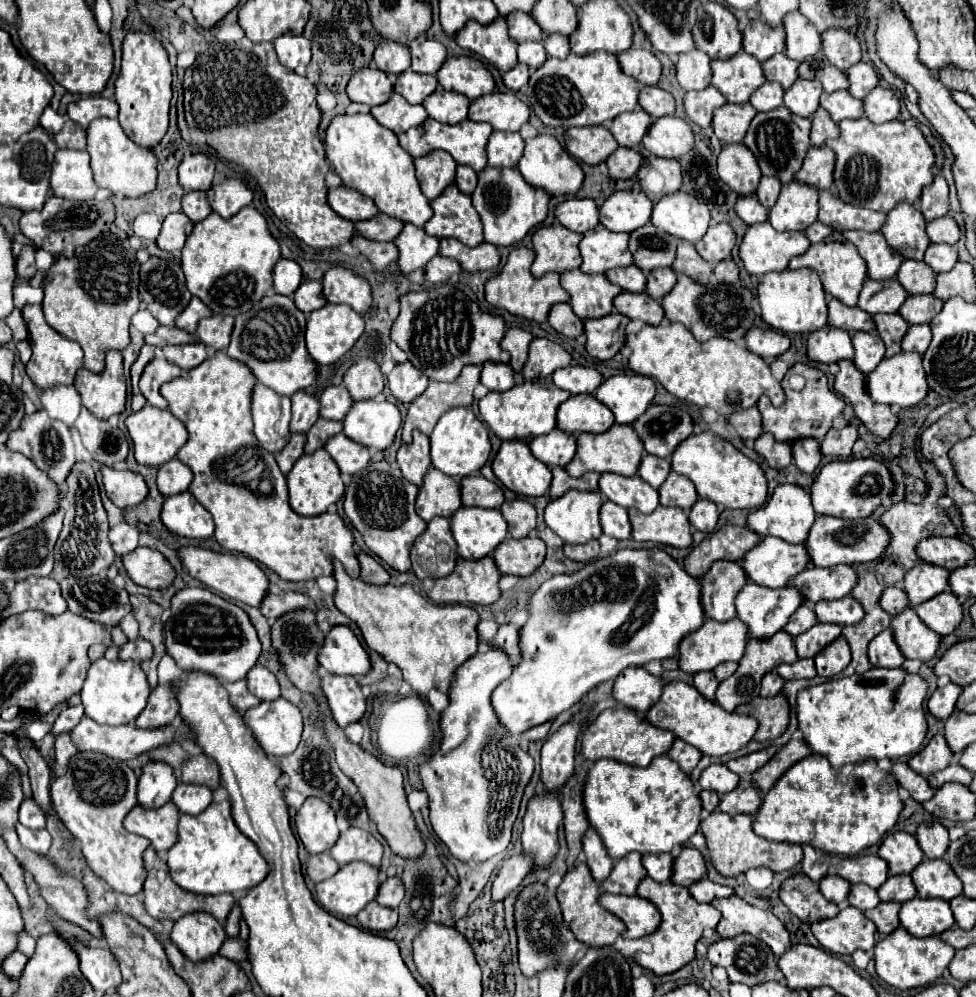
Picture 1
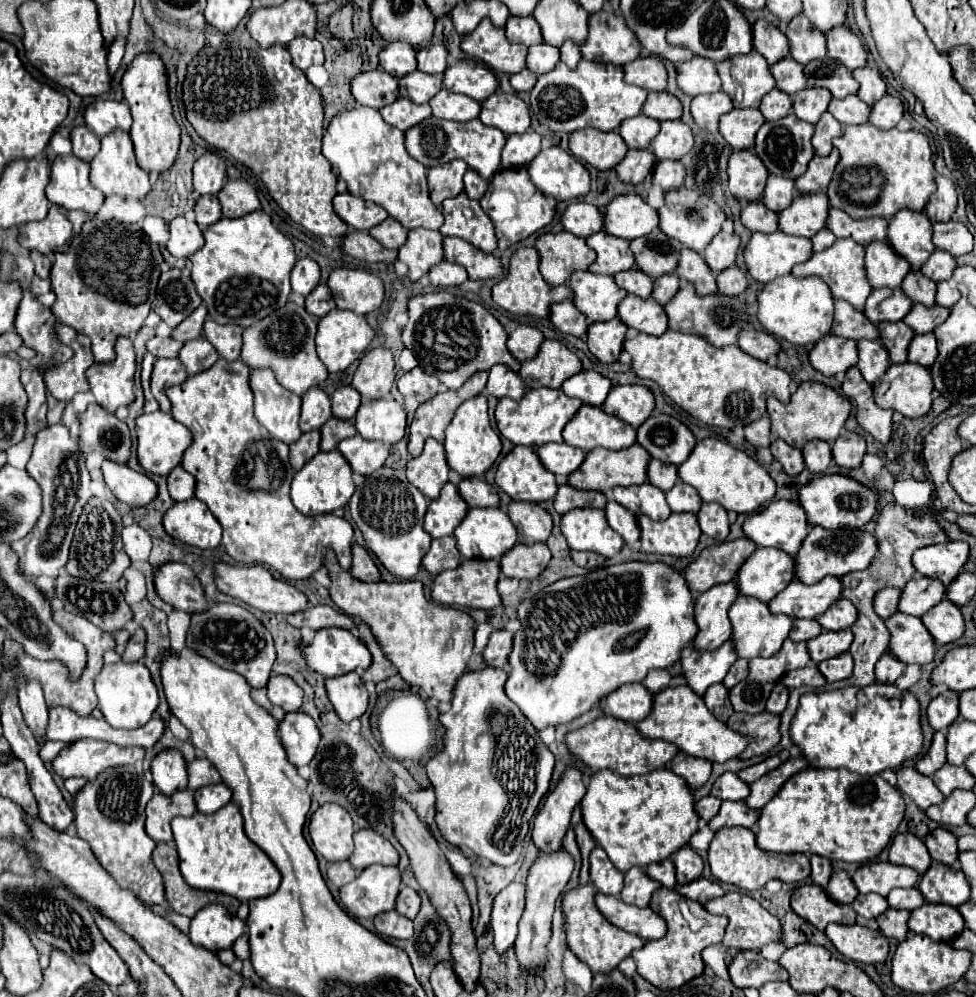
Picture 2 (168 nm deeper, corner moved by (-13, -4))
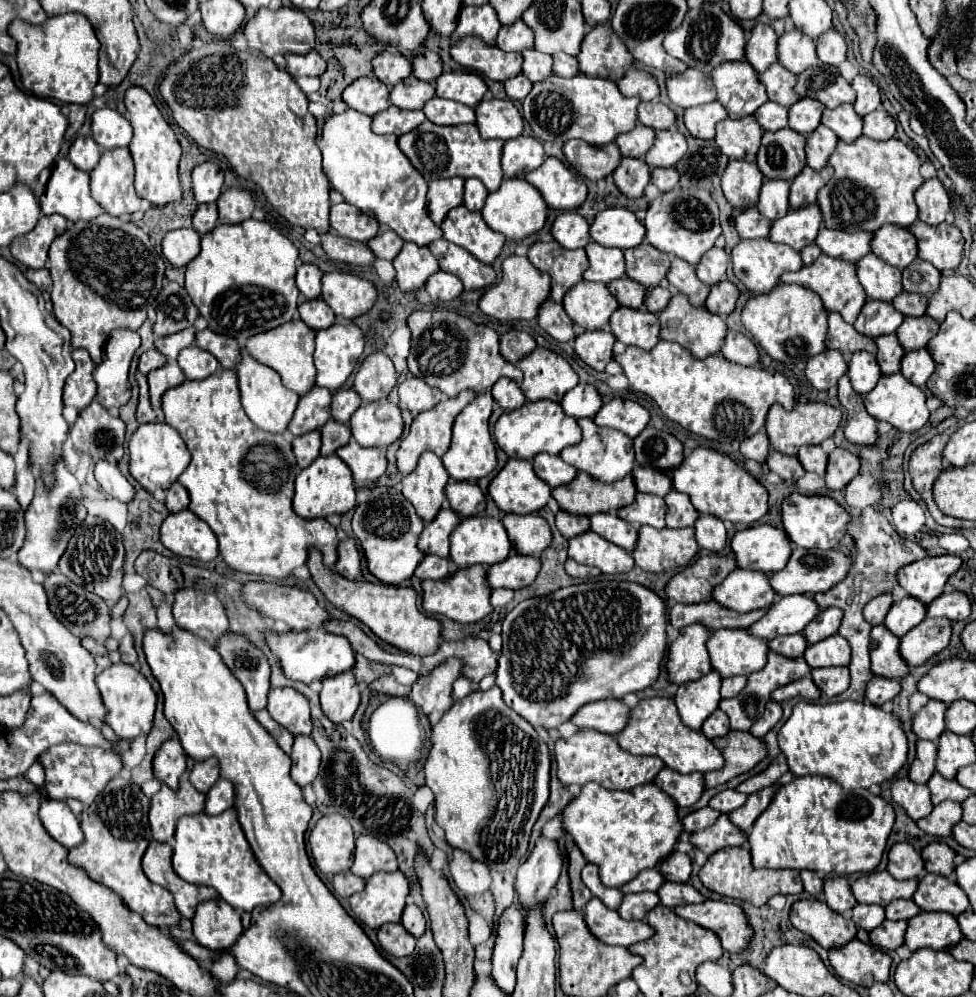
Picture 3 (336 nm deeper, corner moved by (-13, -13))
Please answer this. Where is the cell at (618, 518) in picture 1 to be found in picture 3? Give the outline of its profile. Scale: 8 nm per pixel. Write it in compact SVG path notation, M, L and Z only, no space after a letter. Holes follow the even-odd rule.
M615 511L591 515L591 529L595 533L599 533L601 537L605 537L607 541L623 547L625 551L633 551L637 545L637 539L639 539L637 527L623 521L621 517L617 517Z

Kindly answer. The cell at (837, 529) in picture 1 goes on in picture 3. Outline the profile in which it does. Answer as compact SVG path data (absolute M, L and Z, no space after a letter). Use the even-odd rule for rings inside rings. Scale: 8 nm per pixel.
M795 547L785 569L771 575L773 589L777 589L779 597L795 595L795 593L799 593L799 595L823 593L823 591L839 585L847 577L851 565L853 565L851 555L845 555L839 547L835 547L835 549L801 549L801 547Z

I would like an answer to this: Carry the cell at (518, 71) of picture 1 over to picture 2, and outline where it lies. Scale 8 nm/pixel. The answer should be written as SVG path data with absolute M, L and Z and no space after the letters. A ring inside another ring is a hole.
M527 68L511 76L511 86L515 88L515 92L529 92L535 82L537 82L537 76L533 72L529 72Z

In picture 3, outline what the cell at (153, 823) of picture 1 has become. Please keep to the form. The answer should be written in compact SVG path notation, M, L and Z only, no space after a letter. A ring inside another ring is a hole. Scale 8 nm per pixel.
M187 773L181 777L179 791L173 791L163 783L161 789L151 797L149 825L153 831L153 839L159 843L173 841L177 819L201 813L203 807L205 807L205 795L197 793L189 785Z

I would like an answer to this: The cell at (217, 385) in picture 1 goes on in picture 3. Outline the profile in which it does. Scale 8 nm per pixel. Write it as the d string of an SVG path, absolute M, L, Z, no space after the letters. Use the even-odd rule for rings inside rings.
M219 369L209 379L203 381L185 381L179 387L173 387L163 397L165 421L177 429L191 453L189 467L179 475L179 483L189 491L191 503L189 509L203 519L219 539L219 553L223 561L243 573L257 573L275 579L287 579L293 575L293 569L307 563L307 549L317 547L323 553L323 561L329 569L335 567L339 555L339 535L325 519L301 519L291 509L293 499L293 451L289 437L271 435L257 429L247 413L243 411L239 397L237 373L233 369Z

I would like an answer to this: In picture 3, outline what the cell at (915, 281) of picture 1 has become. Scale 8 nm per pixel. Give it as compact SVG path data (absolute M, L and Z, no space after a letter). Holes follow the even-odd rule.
M901 291L901 293L893 299L893 305L895 305L897 311L901 311L903 315L921 317L921 315L925 315L925 311L927 311L929 297L917 295L917 293L909 293L909 291Z

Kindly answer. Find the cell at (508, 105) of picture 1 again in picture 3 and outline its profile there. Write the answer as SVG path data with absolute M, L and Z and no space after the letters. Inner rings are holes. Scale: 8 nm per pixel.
M483 99L477 107L477 127L483 139L515 139L523 133L523 117L511 101Z

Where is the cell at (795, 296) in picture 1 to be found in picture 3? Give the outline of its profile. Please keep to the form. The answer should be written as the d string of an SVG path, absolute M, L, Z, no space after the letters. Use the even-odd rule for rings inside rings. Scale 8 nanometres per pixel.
M779 283L767 295L757 295L747 301L741 321L751 333L755 343L773 359L785 364L809 361L825 349L827 337L827 309L811 289L801 285Z

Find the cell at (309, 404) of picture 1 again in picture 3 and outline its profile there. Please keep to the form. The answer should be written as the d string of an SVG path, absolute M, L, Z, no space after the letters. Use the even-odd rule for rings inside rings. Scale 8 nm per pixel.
M315 387L307 393L307 397L299 399L297 413L289 423L289 433L299 437L321 429L331 419L331 391L323 387Z

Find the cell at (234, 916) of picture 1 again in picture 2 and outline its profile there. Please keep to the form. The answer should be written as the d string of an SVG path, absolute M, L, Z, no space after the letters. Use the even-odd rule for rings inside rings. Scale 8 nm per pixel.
M243 934L235 944L233 944L233 952L239 960L247 960L249 958L249 942L247 942L247 934Z

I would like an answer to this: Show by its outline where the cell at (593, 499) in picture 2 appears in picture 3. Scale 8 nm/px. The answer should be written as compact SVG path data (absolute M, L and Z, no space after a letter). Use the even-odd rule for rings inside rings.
M563 509L557 511L555 515L555 523L557 523L557 529L561 531L561 535L565 539L569 537L575 537L579 535L581 531L587 531L591 527L591 521L587 515L573 515L573 513L567 513Z

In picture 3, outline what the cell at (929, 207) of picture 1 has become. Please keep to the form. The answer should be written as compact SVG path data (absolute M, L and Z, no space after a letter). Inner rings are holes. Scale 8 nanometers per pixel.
M927 179L915 193L919 219L927 225L939 225L951 211L951 201L939 179Z

